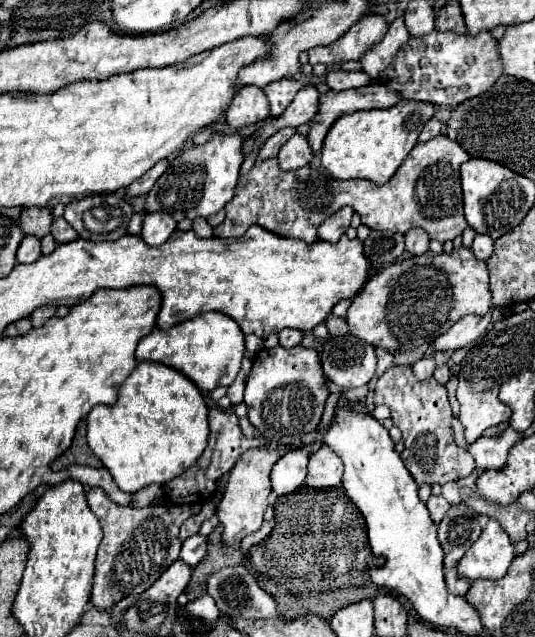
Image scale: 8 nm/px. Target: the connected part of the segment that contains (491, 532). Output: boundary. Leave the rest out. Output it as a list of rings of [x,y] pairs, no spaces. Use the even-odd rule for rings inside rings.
[[[489,520],[479,540],[465,552],[457,564],[457,572],[469,580],[499,580],[507,574],[515,554],[507,532],[497,520]]]

